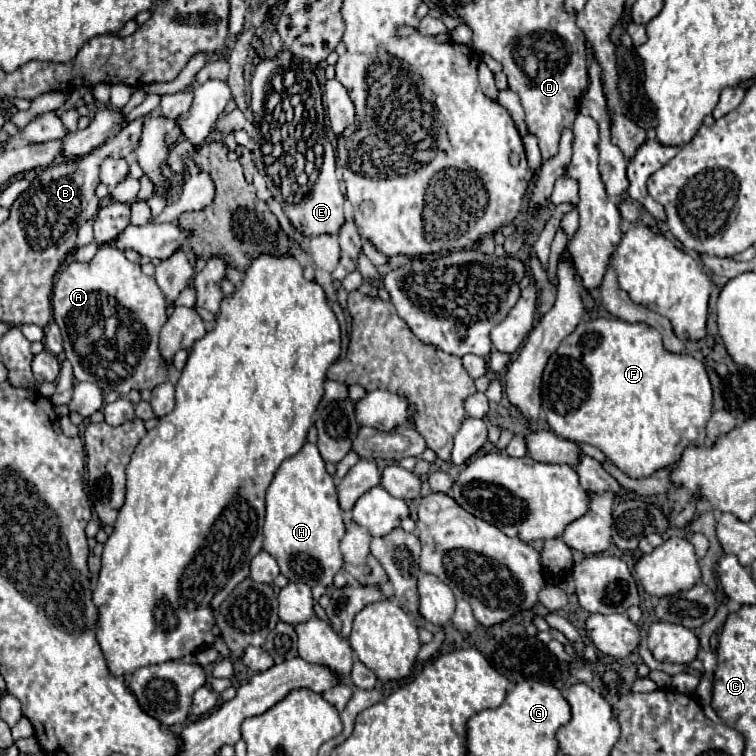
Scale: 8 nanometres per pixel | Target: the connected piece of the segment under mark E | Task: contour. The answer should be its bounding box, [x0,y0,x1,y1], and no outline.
[284,142,344,236]

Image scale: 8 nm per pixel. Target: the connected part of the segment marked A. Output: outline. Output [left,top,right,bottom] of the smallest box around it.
[52,246,170,394]

